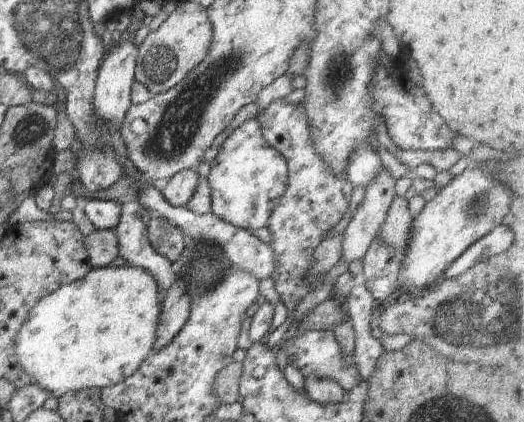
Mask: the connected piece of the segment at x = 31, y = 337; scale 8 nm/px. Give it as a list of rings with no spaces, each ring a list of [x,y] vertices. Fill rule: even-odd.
[[[125,264],[92,268],[81,280],[43,297],[16,336],[18,364],[57,398],[69,391],[116,385],[137,372],[154,348],[162,294],[148,270]]]

